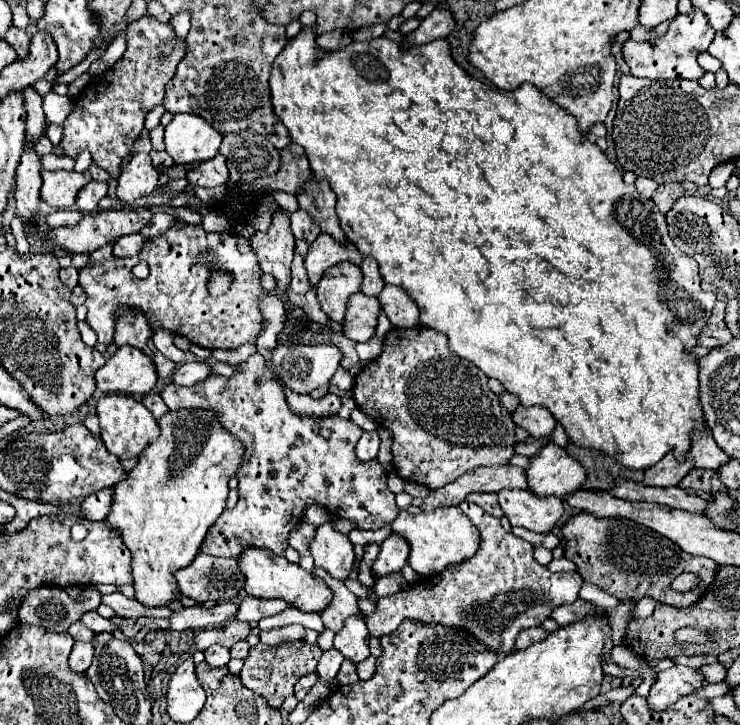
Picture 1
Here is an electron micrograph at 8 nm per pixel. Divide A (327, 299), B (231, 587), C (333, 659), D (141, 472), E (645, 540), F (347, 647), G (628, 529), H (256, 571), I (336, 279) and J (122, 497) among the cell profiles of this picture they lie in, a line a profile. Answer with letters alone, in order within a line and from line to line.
A I
B
C
D J
E G
F
H

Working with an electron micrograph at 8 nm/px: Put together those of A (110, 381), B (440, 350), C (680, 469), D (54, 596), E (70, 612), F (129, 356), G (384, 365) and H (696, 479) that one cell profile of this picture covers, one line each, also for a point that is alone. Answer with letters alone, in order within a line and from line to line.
A F
B G
C
D E
H

